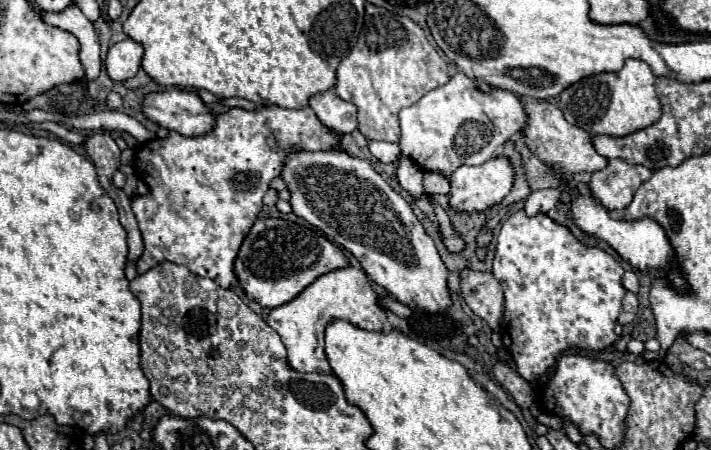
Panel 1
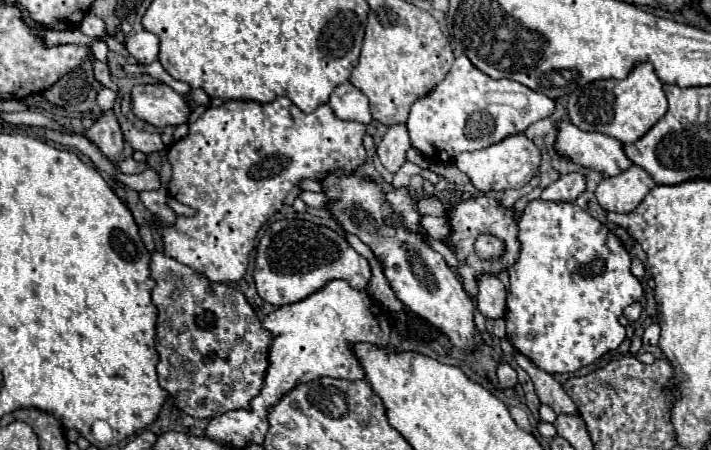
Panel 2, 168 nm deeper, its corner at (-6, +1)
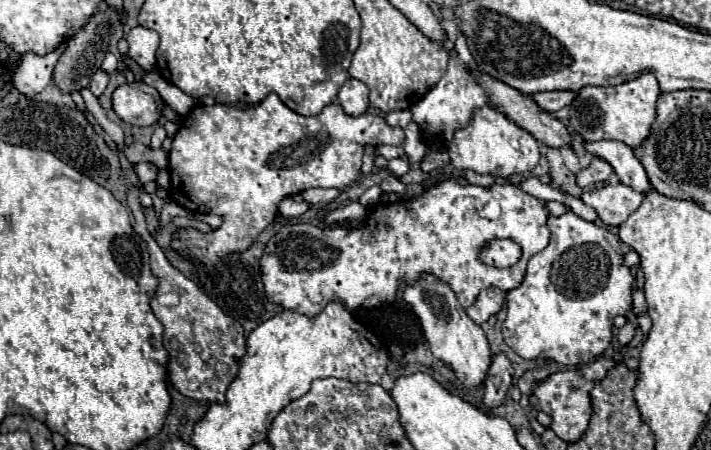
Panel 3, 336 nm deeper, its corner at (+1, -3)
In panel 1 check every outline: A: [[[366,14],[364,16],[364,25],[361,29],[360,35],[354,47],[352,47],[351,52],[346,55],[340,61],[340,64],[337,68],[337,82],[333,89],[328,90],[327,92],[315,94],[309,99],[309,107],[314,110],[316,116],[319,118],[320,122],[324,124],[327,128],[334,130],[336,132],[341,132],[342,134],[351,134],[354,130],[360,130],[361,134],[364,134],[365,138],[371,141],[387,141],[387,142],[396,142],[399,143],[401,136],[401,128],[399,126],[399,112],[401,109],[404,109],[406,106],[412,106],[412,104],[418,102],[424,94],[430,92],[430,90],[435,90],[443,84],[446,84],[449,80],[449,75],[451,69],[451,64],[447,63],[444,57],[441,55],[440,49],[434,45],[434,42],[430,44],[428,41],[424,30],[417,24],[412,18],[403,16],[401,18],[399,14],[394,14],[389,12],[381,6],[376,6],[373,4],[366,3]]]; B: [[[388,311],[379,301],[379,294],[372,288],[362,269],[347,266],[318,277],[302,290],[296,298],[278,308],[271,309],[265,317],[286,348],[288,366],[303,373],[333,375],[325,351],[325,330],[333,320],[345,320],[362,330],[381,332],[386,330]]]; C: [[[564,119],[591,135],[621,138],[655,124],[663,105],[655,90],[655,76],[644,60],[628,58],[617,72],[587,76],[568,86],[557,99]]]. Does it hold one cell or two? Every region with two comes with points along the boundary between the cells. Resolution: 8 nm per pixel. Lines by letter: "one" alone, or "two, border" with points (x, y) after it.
A: two, border (333, 89), (338, 96), (351, 101), (355, 105), (357, 128)
B: one
C: one

